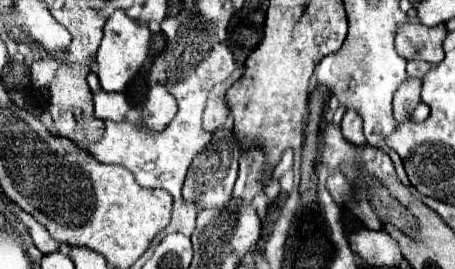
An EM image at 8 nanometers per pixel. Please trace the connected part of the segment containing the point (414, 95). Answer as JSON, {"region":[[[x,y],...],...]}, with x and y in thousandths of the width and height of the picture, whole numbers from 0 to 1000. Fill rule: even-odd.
{"region":[[[897,286],[879,316],[879,331],[870,338],[870,353],[866,353],[866,442],[875,457],[888,457],[888,450],[901,442],[905,413],[923,383],[923,331],[927,331],[923,294]]]}

